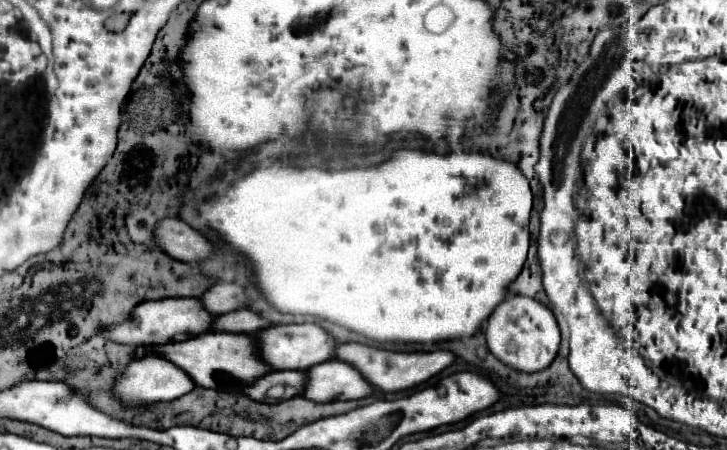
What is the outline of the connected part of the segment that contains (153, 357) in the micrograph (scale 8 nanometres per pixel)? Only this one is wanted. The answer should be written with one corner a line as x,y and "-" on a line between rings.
146,353
142,359
132,361
132,365
128,365
128,369
124,371
124,377
116,381
116,397
120,397
120,401
124,401
126,405
146,405
158,401
174,401
176,397
190,393
194,387
196,383
184,369
158,353

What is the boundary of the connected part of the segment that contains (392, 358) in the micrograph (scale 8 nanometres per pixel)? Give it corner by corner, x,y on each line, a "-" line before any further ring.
344,343
336,347
336,359
340,361
348,361
350,365
356,365
356,369
360,369
360,373
364,373
364,377
378,389
384,393
390,391
404,391
404,389
412,389
424,381
428,381
430,377
438,375
442,369
450,367
456,361
456,355
452,355
450,351
432,351
432,353
396,353
396,351
384,351
384,349
376,349
364,343

